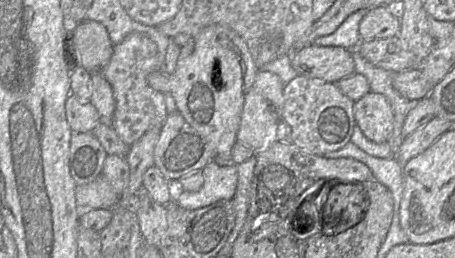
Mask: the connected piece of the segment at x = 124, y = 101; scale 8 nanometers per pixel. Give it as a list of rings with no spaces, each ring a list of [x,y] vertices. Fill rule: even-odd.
[[[135,32],[113,46],[111,59],[101,70],[101,74],[112,87],[116,103],[110,126],[128,146],[141,138],[149,129],[163,126],[168,116],[164,94],[151,88],[147,83],[149,74],[162,70],[164,60],[165,55],[159,52],[155,42]]]

